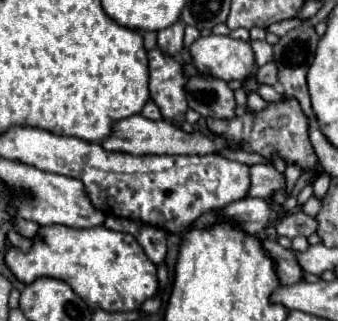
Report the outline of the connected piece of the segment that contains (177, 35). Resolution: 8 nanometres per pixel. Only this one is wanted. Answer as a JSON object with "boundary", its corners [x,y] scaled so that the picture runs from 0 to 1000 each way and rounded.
{"boundary":[[[536,62],[506,75],[500,87],[482,87],[464,106],[464,143],[500,174],[524,174],[541,150],[541,93],[547,93],[547,75]]]}

